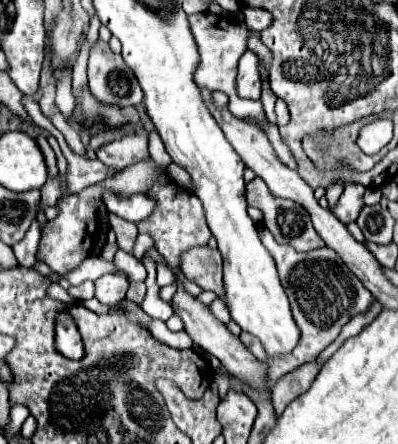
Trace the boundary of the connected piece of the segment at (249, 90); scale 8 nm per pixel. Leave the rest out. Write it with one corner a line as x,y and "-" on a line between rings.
246,51
240,57
236,91
244,99
260,99
260,75
258,75
258,57
252,51

